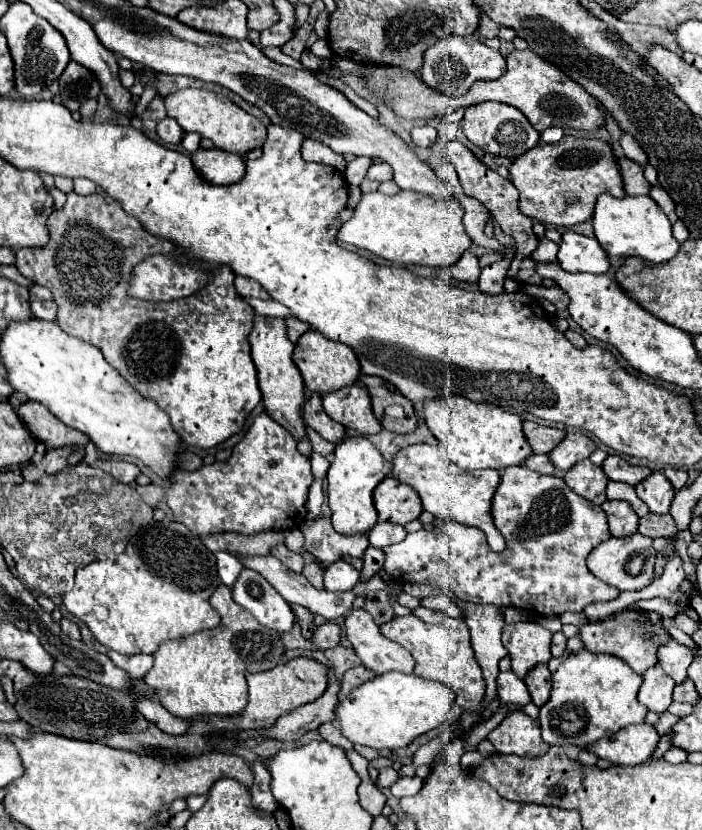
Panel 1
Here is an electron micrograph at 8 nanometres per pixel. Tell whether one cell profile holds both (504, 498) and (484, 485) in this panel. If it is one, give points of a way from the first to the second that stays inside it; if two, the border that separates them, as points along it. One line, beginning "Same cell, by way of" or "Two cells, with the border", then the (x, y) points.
Two cells, with the border (504, 538), (501, 532), (498, 532), (493, 518), (490, 516), (490, 506), (492, 506), (493, 495), (496, 493), (501, 480), (501, 471)

